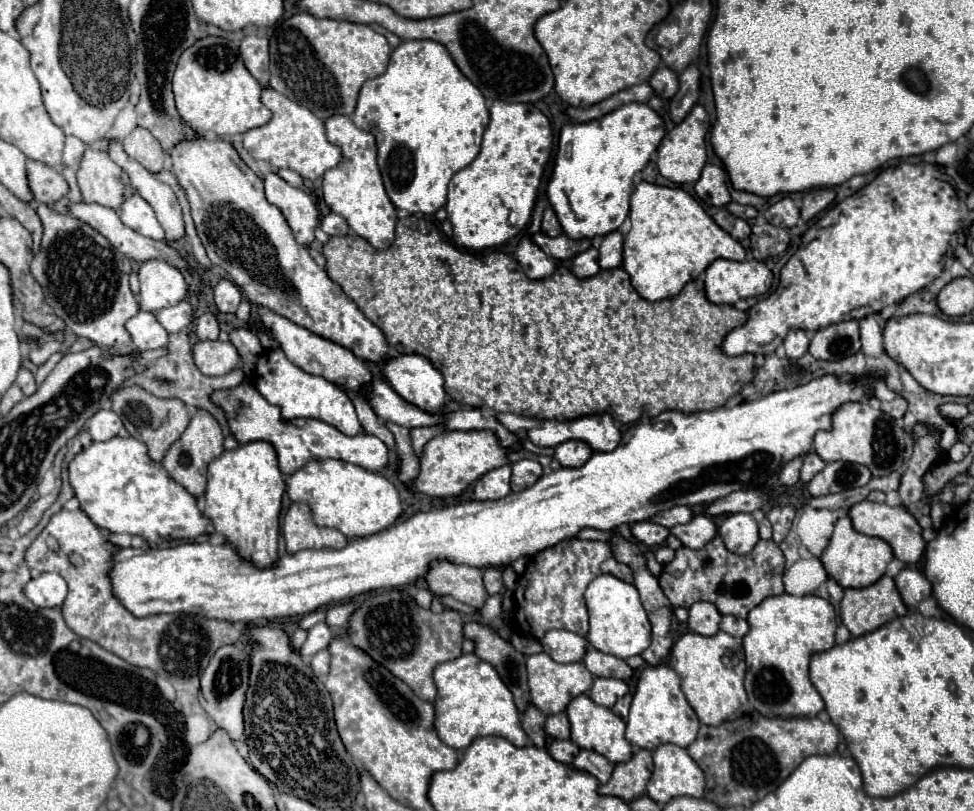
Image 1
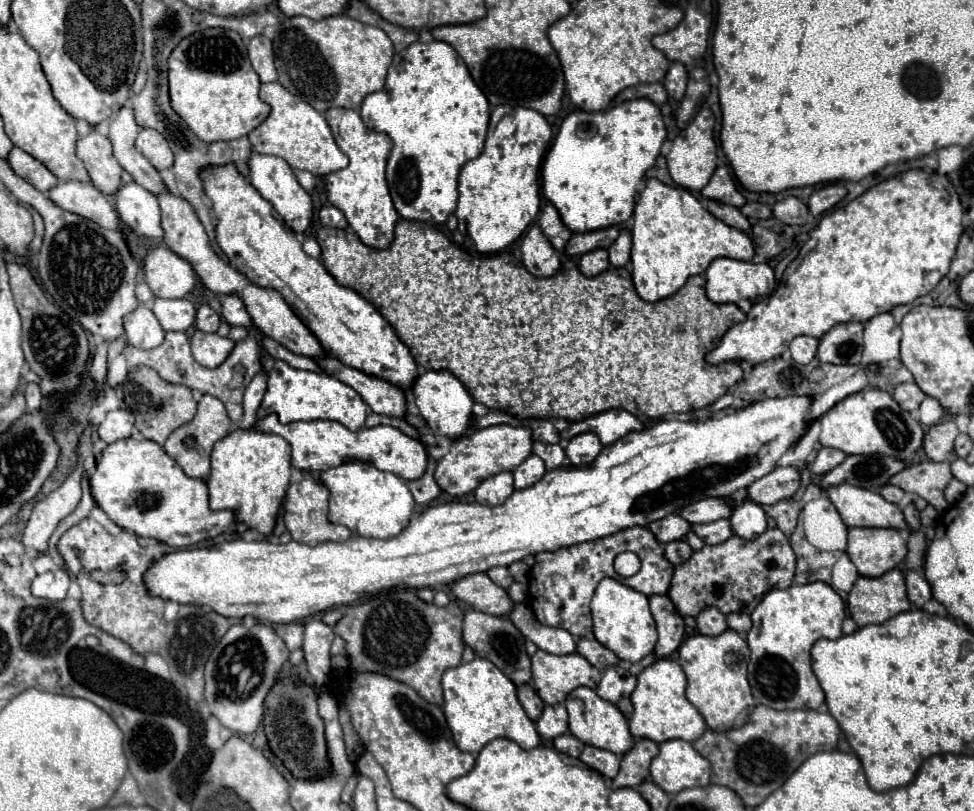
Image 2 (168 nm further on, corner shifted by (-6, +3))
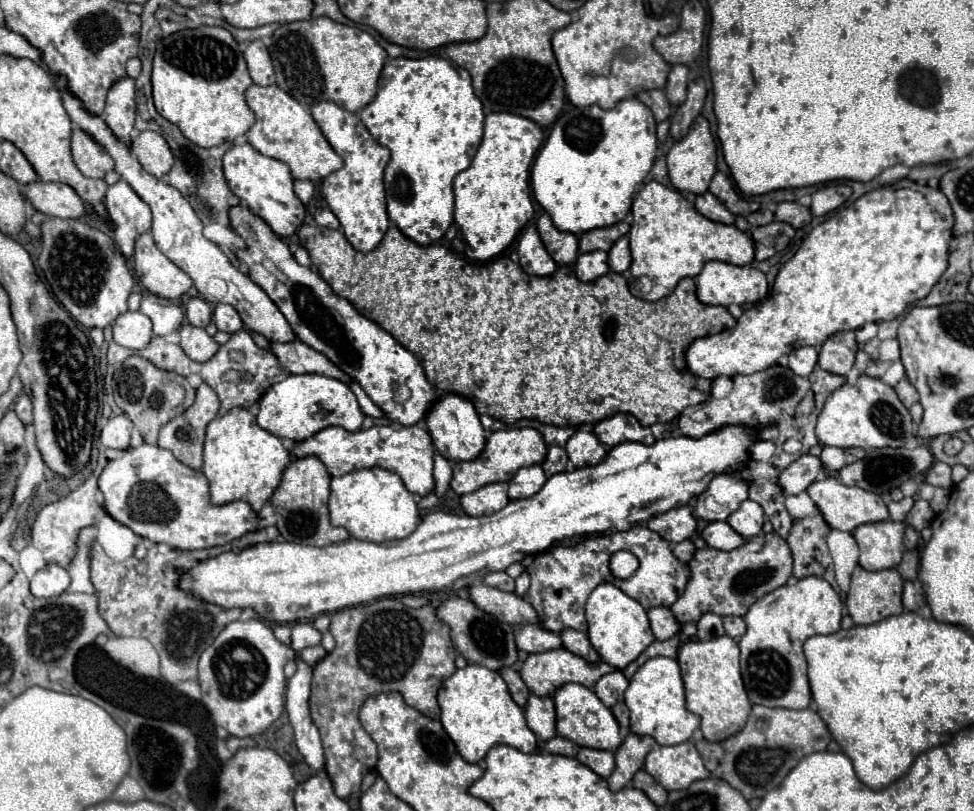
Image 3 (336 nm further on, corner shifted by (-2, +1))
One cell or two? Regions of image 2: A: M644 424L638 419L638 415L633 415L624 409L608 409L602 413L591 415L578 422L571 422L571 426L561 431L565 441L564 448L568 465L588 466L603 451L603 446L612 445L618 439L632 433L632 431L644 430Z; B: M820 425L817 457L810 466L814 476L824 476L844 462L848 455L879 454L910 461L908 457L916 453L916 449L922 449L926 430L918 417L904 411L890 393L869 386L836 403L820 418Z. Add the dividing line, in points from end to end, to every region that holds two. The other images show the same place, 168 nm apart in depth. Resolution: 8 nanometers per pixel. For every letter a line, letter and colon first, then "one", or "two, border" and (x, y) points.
A: two, border (565, 441), (574, 434), (590, 431), (597, 436), (603, 445)
B: two, border (819, 447), (830, 446), (842, 450), (847, 455)

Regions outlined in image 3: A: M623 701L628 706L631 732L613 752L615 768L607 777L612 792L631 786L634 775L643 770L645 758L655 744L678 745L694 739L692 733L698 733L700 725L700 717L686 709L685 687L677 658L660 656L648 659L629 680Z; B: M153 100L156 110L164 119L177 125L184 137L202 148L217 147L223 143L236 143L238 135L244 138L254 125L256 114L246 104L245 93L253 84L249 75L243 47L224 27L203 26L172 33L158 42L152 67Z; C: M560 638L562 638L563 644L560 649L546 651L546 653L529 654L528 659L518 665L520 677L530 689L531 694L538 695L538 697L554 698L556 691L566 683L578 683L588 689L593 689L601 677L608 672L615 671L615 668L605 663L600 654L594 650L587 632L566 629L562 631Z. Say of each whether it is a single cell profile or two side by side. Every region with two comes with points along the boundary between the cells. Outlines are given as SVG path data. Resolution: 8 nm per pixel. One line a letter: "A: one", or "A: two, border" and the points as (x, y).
A: two, border (630, 732), (647, 735), (656, 743)
B: one
C: two, border (562, 646), (589, 662), (603, 660)

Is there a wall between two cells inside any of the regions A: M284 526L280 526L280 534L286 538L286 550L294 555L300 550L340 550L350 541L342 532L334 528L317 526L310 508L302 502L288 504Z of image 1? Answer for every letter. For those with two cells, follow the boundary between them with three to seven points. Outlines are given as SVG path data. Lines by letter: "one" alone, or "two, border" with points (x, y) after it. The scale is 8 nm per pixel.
A: one

